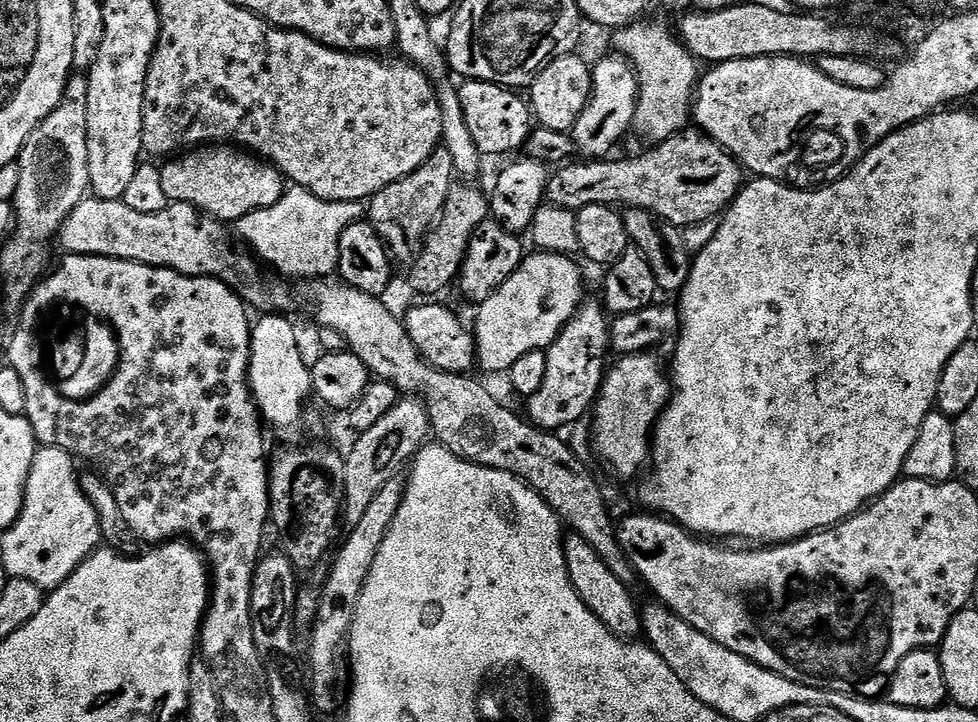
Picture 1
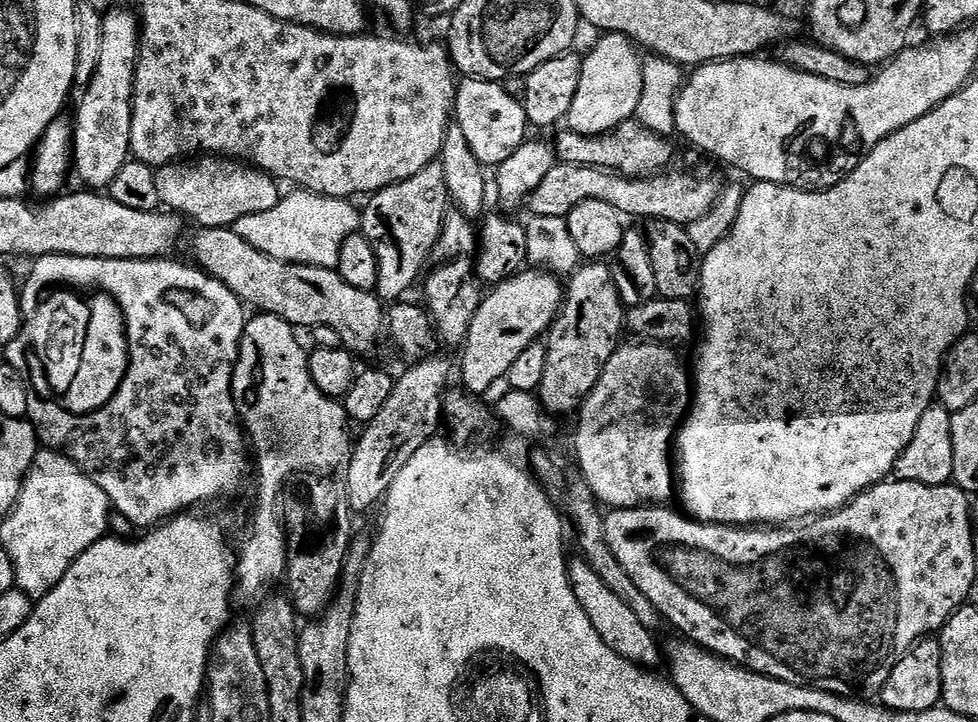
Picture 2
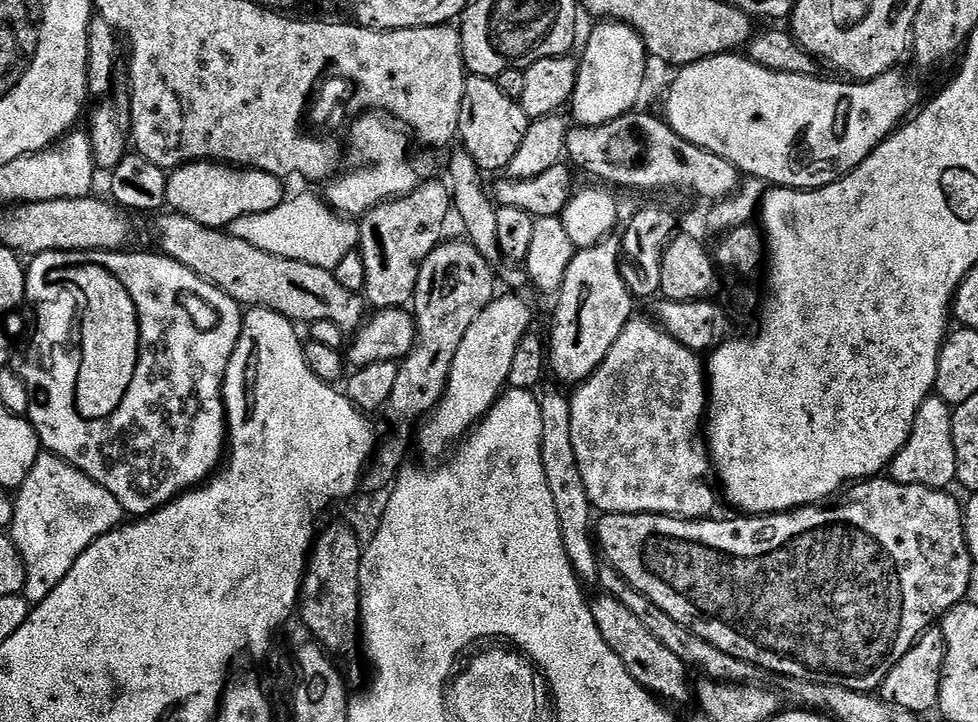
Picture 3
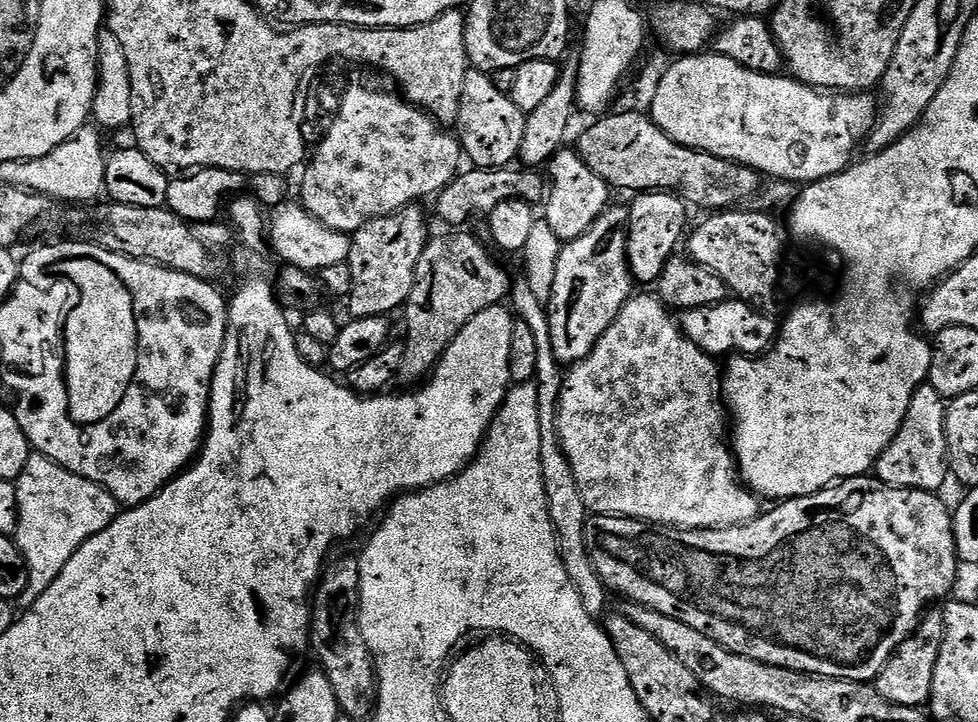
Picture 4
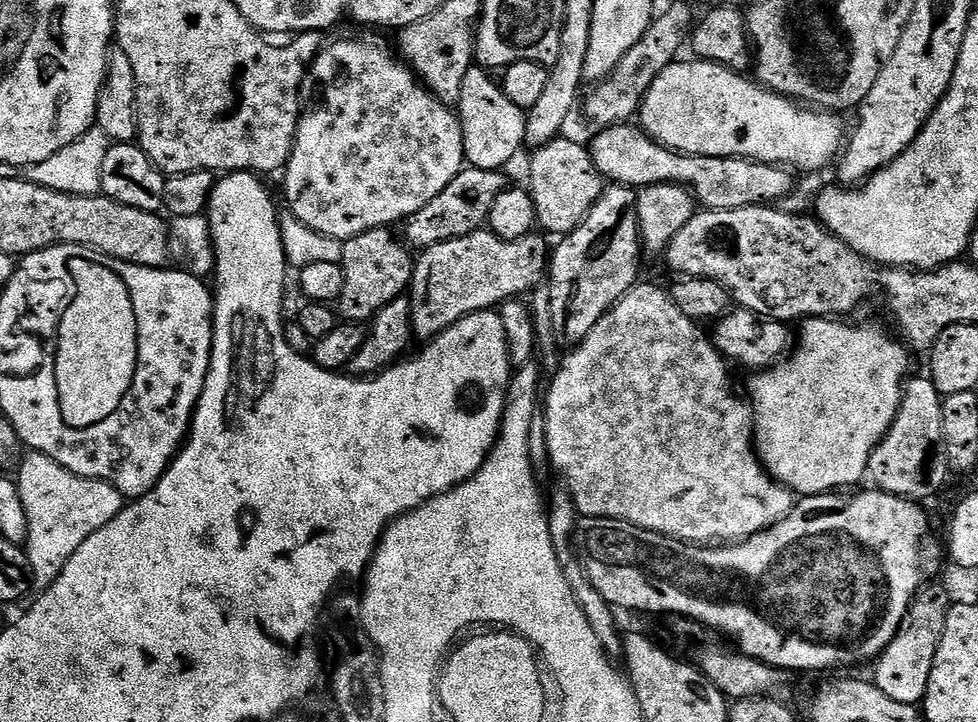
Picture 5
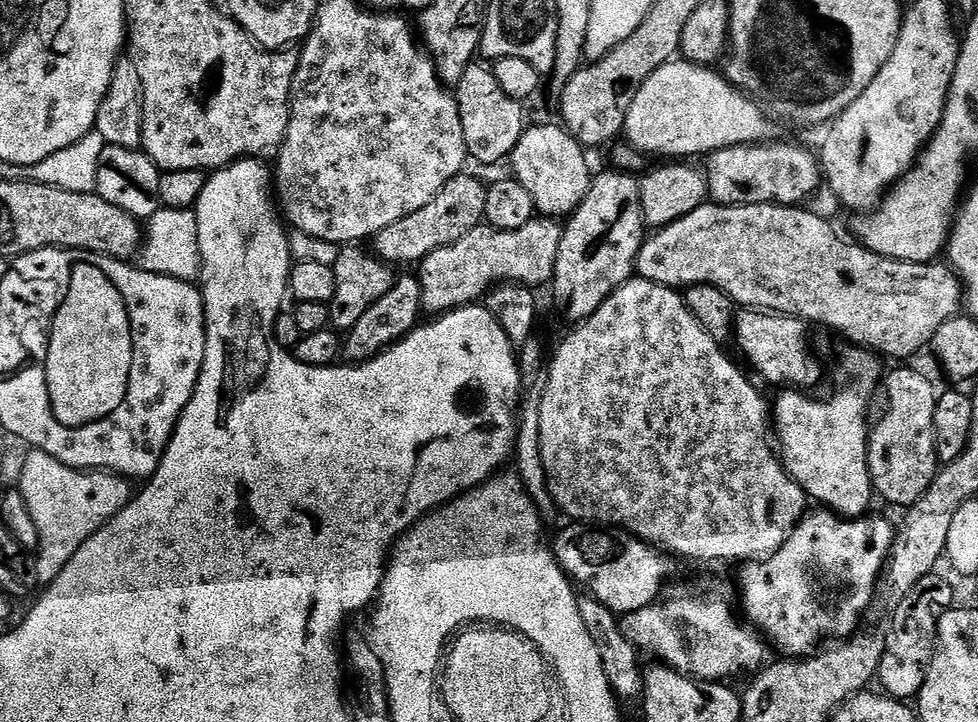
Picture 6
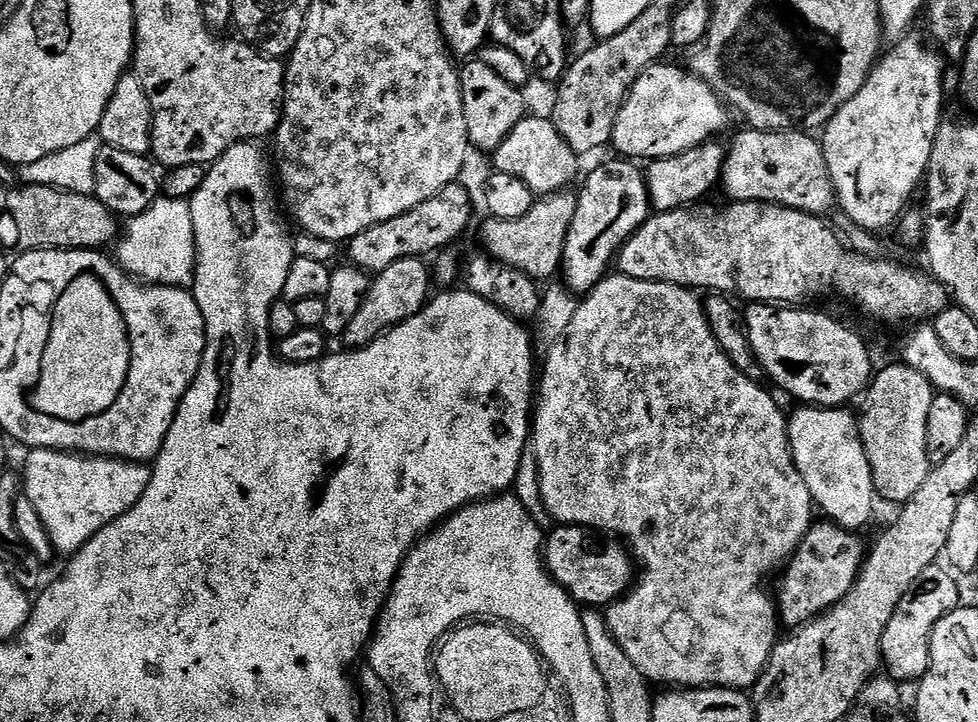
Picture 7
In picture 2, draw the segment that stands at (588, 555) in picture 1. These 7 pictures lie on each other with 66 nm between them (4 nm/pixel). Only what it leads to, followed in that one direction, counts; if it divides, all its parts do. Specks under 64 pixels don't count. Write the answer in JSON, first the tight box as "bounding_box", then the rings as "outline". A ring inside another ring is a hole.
{"bounding_box":[568,558,662,666],"outline":[[[583,558],[575,559],[568,560],[568,581],[574,590],[574,598],[578,598],[578,606],[586,610],[586,618],[590,618],[590,624],[594,626],[594,630],[598,630],[602,640],[632,664],[656,666],[652,664],[658,663],[659,660],[661,663],[662,648],[661,645],[660,648],[656,645],[656,640],[652,637],[655,636],[653,629],[638,622],[638,614],[630,610],[630,606],[610,588],[602,574],[598,574],[598,570],[590,566],[590,562]]]}

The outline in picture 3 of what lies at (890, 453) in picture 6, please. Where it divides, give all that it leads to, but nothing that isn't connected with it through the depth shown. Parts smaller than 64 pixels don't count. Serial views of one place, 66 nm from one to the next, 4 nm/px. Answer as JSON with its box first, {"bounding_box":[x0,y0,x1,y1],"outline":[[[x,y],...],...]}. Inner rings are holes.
{"bounding_box":[890,395,956,490],"outline":[[[938,395],[927,396],[914,418],[910,438],[898,450],[890,465],[890,478],[895,484],[924,486],[948,490],[956,484],[956,455],[952,433],[953,409]]]}

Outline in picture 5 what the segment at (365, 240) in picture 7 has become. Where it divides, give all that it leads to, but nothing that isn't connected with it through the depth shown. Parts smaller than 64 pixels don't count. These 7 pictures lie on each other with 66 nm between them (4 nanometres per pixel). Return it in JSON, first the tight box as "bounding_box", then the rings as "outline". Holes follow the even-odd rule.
{"bounding_box":[402,167,510,250],"outline":[[[465,167],[464,171],[458,173],[454,182],[438,194],[422,210],[418,210],[414,215],[408,217],[403,225],[402,236],[413,249],[423,250],[441,244],[454,238],[462,238],[471,232],[481,231],[488,223],[488,215],[494,206],[494,198],[502,194],[504,189],[509,187],[510,180],[504,177],[503,171],[491,172],[481,168]]]}

